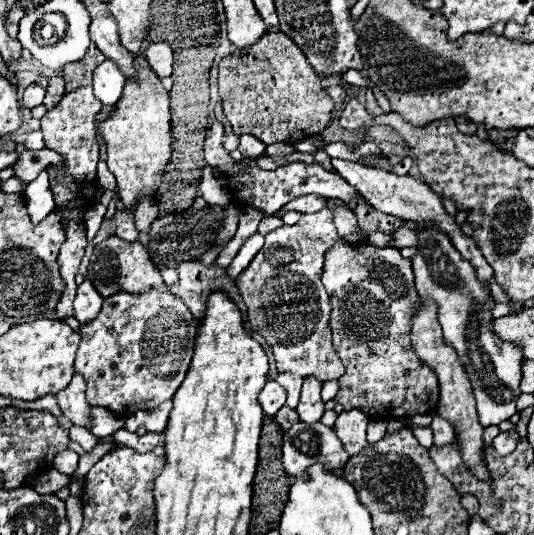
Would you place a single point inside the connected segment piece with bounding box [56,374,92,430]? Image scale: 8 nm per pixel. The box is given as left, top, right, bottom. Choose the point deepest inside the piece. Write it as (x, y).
(72, 400)

